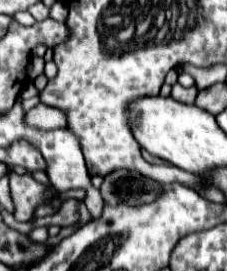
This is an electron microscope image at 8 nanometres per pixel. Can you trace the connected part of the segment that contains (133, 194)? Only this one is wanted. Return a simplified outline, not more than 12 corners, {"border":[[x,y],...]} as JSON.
{"border":[[113,170],[99,188],[107,206],[143,206],[165,184],[137,170]]}

